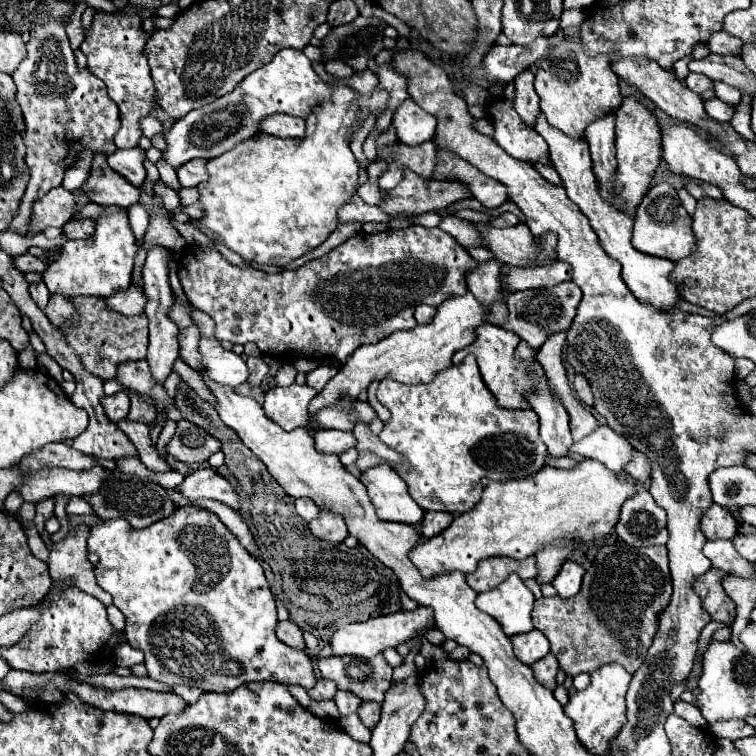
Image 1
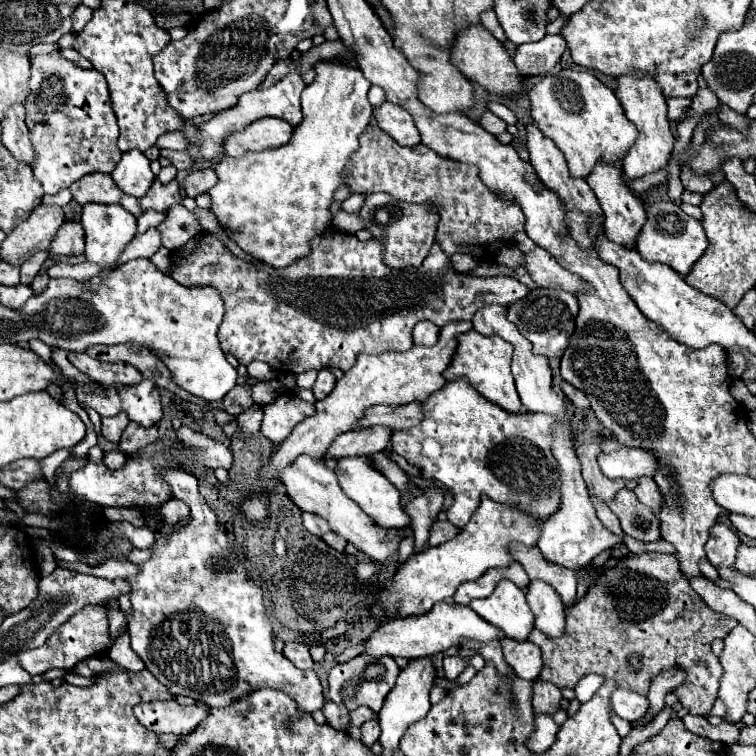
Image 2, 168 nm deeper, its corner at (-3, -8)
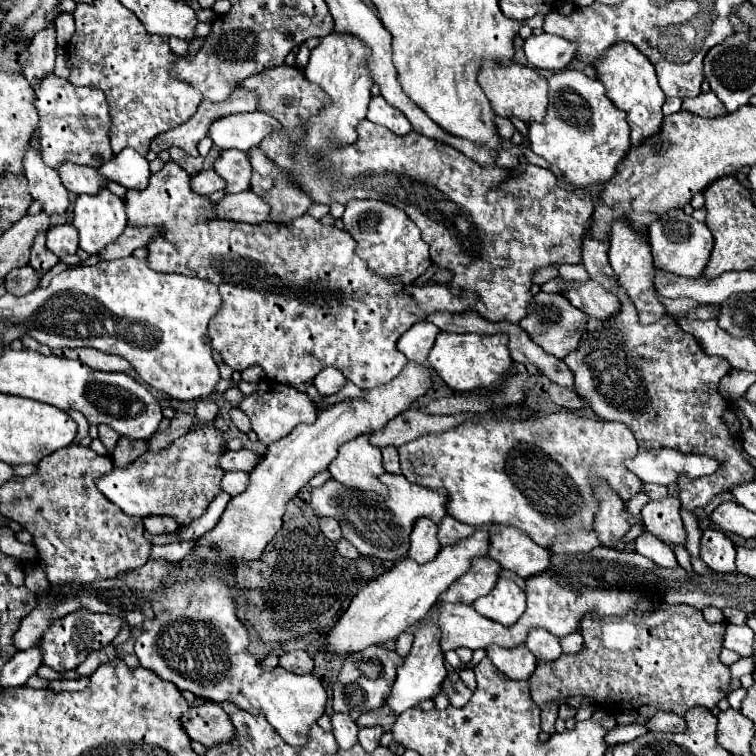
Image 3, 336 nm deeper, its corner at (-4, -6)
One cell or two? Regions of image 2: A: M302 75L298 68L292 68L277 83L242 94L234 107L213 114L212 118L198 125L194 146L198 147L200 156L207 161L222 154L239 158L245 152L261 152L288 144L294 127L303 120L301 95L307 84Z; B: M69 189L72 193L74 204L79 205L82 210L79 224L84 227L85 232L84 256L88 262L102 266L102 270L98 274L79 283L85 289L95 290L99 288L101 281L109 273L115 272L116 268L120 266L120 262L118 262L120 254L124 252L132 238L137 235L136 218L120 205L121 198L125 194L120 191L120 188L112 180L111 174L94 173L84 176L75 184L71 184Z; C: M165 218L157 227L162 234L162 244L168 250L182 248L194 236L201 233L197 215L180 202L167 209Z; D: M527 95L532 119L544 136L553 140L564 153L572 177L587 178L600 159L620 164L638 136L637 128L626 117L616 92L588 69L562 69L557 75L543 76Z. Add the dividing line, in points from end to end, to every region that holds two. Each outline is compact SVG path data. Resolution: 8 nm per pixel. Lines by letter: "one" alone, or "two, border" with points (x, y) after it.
A: two, border (293, 127), (280, 117), (261, 117), (242, 131), (232, 133), (223, 143), (225, 153)
B: two, border (119, 205), (117, 203), (90, 202), (81, 207)
C: one
D: one

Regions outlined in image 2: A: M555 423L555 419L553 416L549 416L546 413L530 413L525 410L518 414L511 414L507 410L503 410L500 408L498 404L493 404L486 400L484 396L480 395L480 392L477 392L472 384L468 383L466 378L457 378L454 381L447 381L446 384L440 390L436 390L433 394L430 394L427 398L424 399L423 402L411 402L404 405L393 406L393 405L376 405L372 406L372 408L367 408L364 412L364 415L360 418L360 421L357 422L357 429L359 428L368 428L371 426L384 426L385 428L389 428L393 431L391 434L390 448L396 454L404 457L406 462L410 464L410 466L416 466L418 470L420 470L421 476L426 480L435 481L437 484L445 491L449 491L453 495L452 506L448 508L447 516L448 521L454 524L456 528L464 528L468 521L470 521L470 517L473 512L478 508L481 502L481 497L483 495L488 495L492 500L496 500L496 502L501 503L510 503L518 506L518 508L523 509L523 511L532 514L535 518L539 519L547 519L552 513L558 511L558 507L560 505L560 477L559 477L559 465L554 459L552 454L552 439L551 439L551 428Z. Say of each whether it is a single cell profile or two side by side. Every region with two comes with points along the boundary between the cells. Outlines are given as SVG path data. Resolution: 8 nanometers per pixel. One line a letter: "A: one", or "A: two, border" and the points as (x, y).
A: two, border (418, 403), (418, 407), (422, 412), (421, 419), (415, 425), (393, 431)

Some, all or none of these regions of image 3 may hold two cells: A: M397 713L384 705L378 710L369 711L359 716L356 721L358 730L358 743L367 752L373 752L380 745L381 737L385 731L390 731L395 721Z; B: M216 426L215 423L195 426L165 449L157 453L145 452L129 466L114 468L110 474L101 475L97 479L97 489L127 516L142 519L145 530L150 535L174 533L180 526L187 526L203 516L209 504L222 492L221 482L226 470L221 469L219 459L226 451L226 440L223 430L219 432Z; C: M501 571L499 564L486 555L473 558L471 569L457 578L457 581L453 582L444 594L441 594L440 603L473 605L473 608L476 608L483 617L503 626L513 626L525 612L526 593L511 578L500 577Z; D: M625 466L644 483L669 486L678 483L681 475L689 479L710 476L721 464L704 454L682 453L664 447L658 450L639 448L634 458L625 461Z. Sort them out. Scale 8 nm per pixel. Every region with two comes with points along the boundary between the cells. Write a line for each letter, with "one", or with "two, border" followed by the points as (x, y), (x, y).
A: two, border (359, 727), (380, 725), (385, 730)
B: two, border (142, 519), (147, 515), (166, 515), (172, 517), (180, 525)
C: two, border (499, 576), (492, 588), (473, 604)
D: one

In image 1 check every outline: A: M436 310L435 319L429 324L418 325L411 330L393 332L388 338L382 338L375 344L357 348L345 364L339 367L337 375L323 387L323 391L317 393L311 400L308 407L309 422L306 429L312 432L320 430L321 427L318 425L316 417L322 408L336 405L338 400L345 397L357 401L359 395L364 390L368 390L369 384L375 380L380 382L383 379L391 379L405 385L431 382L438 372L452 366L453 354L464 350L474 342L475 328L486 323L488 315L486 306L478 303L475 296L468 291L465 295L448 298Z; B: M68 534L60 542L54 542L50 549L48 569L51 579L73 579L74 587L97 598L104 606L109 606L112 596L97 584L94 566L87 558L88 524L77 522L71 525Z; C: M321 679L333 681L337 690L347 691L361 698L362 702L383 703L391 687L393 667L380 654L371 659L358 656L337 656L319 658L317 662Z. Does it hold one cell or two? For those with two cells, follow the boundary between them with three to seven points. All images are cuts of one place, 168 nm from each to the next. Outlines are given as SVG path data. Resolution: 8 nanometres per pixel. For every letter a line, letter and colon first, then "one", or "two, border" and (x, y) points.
A: one
B: one
C: one

